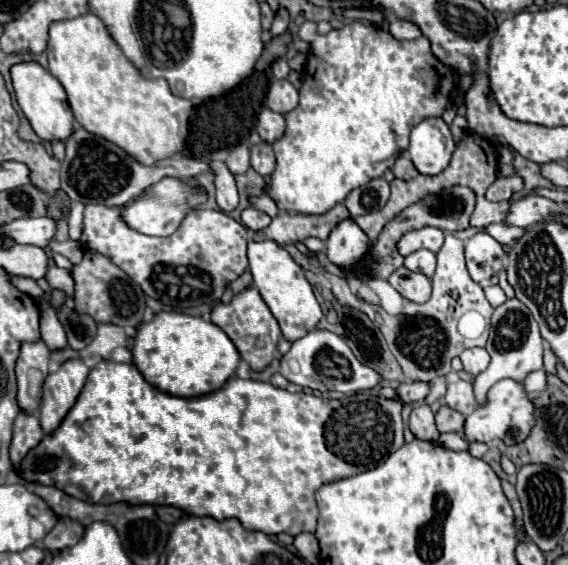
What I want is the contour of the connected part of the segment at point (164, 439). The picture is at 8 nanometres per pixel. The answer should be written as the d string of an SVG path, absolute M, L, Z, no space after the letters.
M100 360L88 374L88 380L74 404L74 408L68 412L60 428L50 436L46 436L34 450L28 452L24 458L24 472L22 476L28 482L34 484L46 484L46 486L56 486L80 500L92 502L92 504L114 504L114 502L128 502L128 504L168 504L168 506L178 506L180 510L194 514L194 516L212 516L216 520L226 520L226 518L238 518L246 530L258 530L268 536L276 536L280 532L298 536L302 532L316 532L316 518L318 518L318 506L316 506L316 490L324 484L344 480L356 474L362 474L366 470L376 468L386 456L398 448L404 446L404 420L402 420L402 408L412 402L424 400L428 394L428 384L424 382L402 382L396 390L398 398L384 398L372 392L352 392L342 400L334 398L322 398L306 392L288 392L282 388L276 388L268 382L262 380L240 380L240 378L230 378L220 390L198 396L198 398L176 398L170 394L160 392L158 388L150 386L140 370L134 364L118 364L112 360Z

